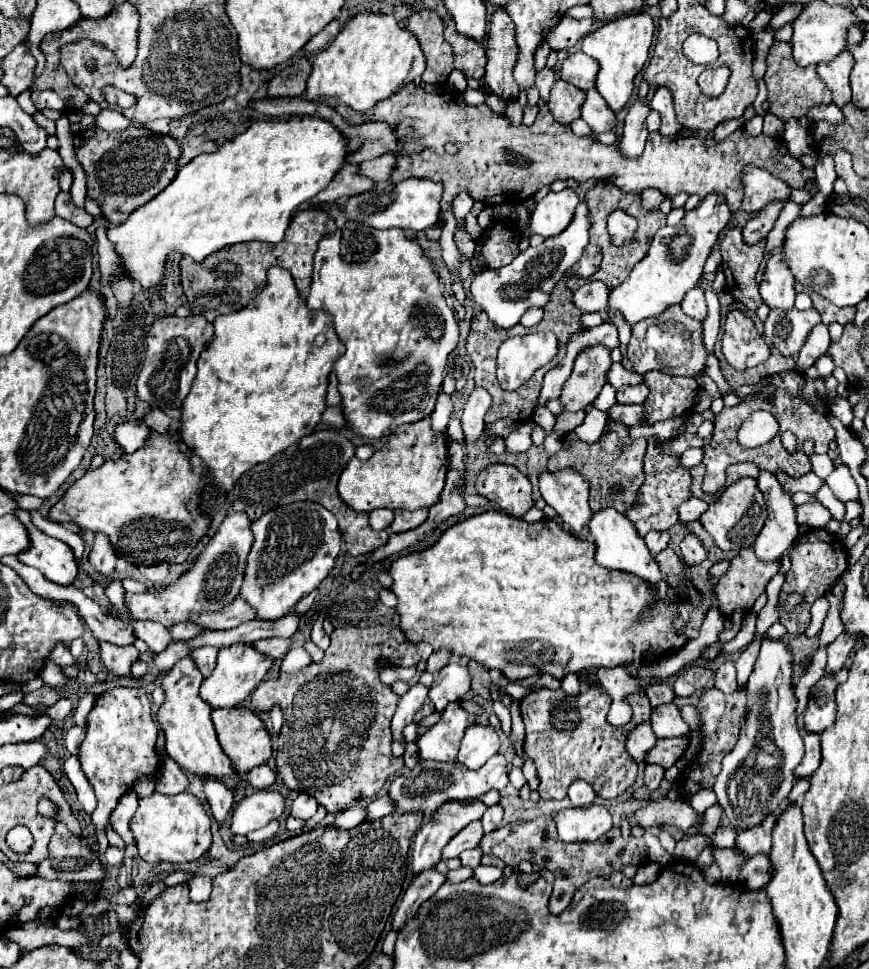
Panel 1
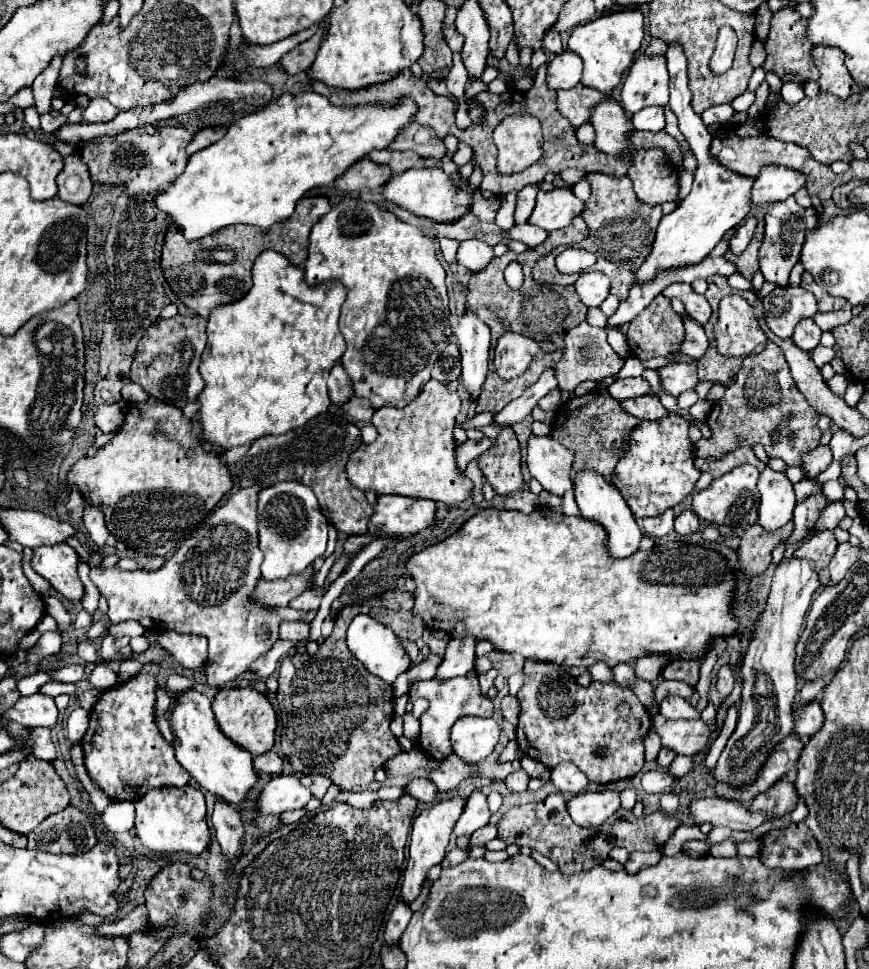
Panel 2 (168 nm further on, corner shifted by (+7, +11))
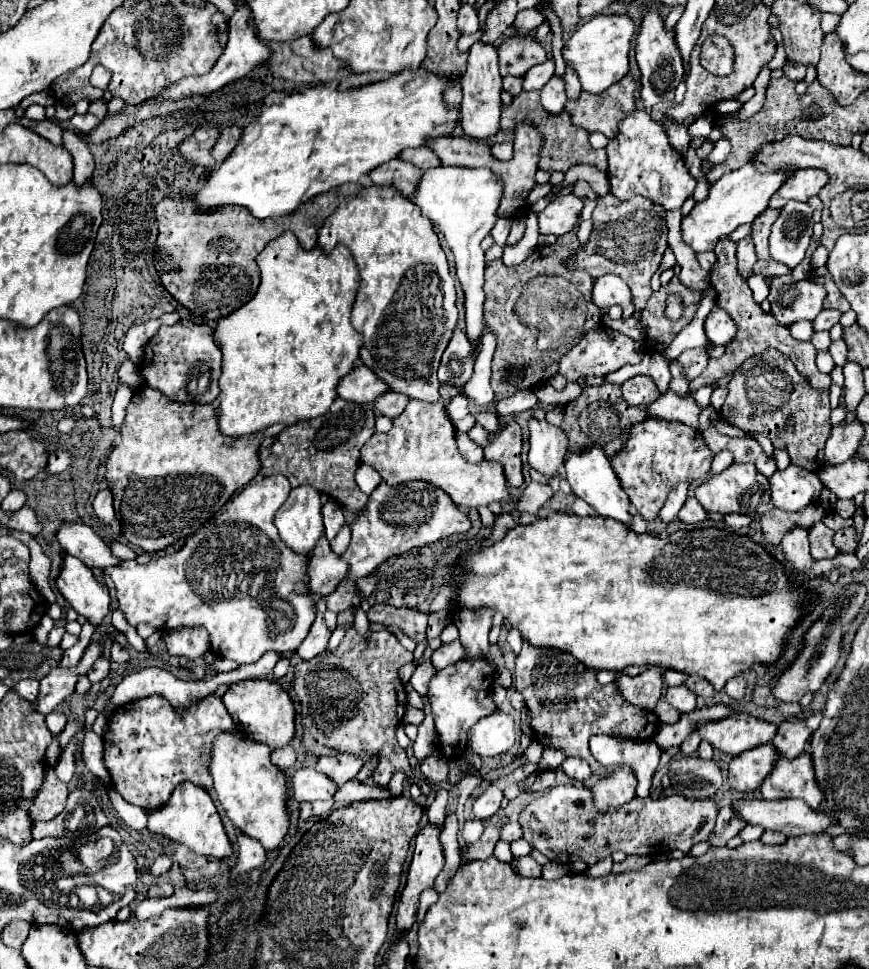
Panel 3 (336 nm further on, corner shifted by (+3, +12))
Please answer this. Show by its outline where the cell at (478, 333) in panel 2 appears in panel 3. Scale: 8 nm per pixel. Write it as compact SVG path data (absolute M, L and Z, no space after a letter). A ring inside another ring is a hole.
M436 166L424 172L418 182L414 204L422 210L426 218L444 234L450 250L456 258L456 278L464 290L466 308L466 336L474 346L474 352L484 336L484 252L480 242L490 234L494 222L498 220L498 204L502 196L502 182L488 168L454 168Z

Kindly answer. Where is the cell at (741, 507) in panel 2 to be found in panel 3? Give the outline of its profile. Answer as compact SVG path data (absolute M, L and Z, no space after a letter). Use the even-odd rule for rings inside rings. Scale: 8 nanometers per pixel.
M732 464L720 474L704 480L696 488L696 500L704 506L706 512L718 514L746 514L750 518L760 518L770 510L770 486L768 478L762 476L754 464Z

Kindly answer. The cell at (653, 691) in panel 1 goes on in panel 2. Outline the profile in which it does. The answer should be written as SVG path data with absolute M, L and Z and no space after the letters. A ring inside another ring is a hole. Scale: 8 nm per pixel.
M662 681L662 683L656 687L656 707L654 707L654 709L648 709L652 717L658 713L658 703L660 703L666 695L680 695L680 697L688 699L688 697L694 695L694 687L688 685L686 681Z

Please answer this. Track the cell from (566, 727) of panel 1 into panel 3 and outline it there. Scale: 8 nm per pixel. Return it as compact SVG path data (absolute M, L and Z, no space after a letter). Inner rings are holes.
M526 642L516 656L514 686L524 696L530 712L530 726L536 742L556 748L566 756L578 756L590 764L592 774L604 778L606 768L590 758L588 740L594 734L628 736L632 740L652 740L660 720L654 712L626 702L614 684L600 686L596 672L580 664L574 656L552 648L530 648Z

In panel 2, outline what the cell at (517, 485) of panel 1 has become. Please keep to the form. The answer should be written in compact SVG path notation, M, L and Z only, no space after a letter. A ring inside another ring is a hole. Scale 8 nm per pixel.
M504 427L492 449L478 457L480 469L486 481L494 487L498 495L510 495L522 489L522 473L520 473L520 447L512 427Z

